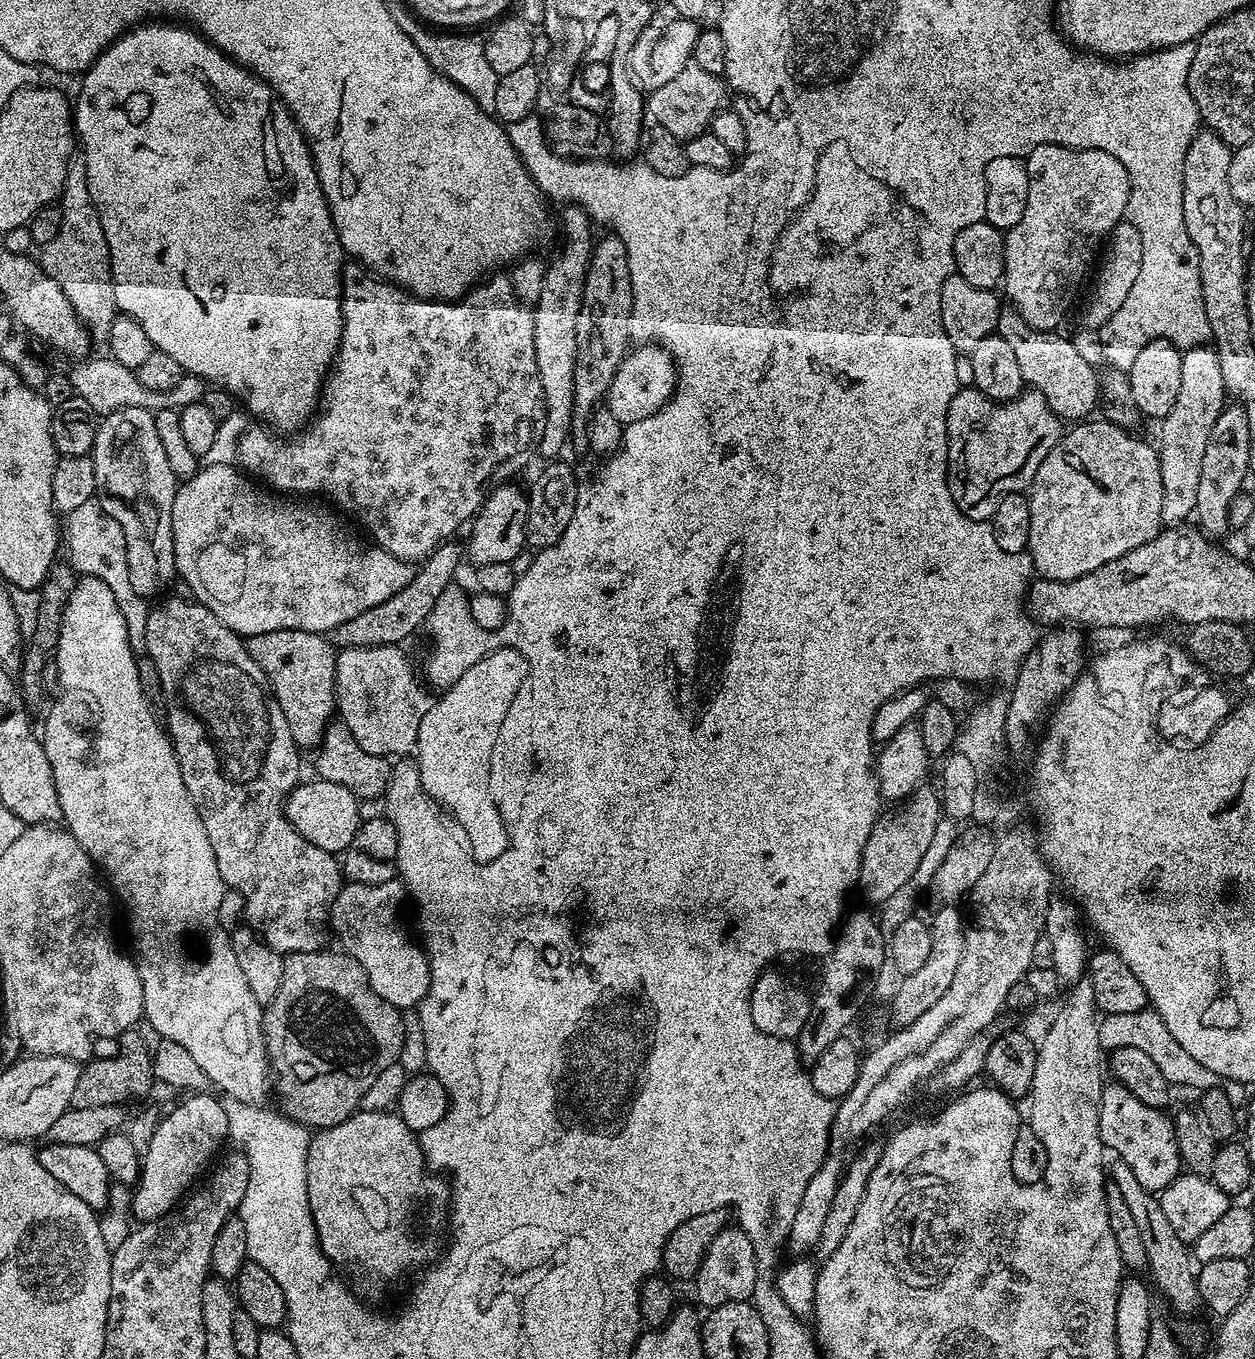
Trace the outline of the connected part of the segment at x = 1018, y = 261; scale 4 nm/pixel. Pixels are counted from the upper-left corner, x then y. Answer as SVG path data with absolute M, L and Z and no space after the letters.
M1058 144L1038 146L1026 157L1029 174L1029 194L1026 197L1022 220L1009 228L1004 237L1004 278L1008 284L1011 307L1030 326L1043 332L1059 329L1084 275L1092 260L1092 251L1101 247L1102 241L1119 220L1125 219L1128 199L1132 193L1132 179L1126 166L1106 154L1106 150L1093 148L1067 148Z

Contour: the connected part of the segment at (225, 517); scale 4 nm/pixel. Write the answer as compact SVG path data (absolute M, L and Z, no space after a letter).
M208 464L204 468L203 465L189 480L183 481L177 487L172 507L174 554L179 579L188 582L193 587L195 599L199 603L205 604L237 636L247 638L254 634L270 634L270 630L306 630L307 632L328 634L333 628L342 626L342 622L350 622L350 618L354 618L358 614L366 614L366 610L370 610L370 606L378 606L382 602L386 602L386 598L398 594L398 590L402 590L412 581L414 568L409 561L394 558L394 554L376 547L375 543L363 544L339 520L341 517L331 507L323 508L320 505L323 503L320 502L309 502L304 498L289 498L287 495L277 494L275 491L265 490L263 487L255 488L251 482L253 483L239 467L231 468L228 464Z

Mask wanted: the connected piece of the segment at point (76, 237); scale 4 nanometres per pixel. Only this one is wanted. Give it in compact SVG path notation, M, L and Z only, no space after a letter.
M74 158L68 164L68 173L61 192L58 207L62 214L62 226L54 242L43 245L39 253L40 265L62 286L62 294L70 298L70 306L88 328L93 341L107 341L111 324L117 318L118 309L114 298L115 282L112 281L112 259L106 246L106 234L102 234L102 222L98 210L90 198L90 182L86 178L86 162Z

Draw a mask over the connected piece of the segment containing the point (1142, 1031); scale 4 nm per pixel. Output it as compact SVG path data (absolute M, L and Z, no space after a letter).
M1155 1010L1104 1016L1099 1021L1099 1025L1100 1029L1104 1031L1101 1045L1105 1049L1113 1050L1124 1046L1138 1047L1150 1054L1152 1061L1155 1061L1155 1065L1162 1070L1162 1075L1168 1080L1169 1085L1181 1084L1184 1088L1198 1088L1197 1090L1221 1087L1220 1076L1214 1074L1214 1070L1206 1070L1206 1066L1202 1066L1202 1062L1190 1058L1190 1053L1182 1050L1182 1046L1174 1038L1174 1034L1170 1034L1170 1030L1166 1030L1166 1022L1162 1022L1162 1018Z

